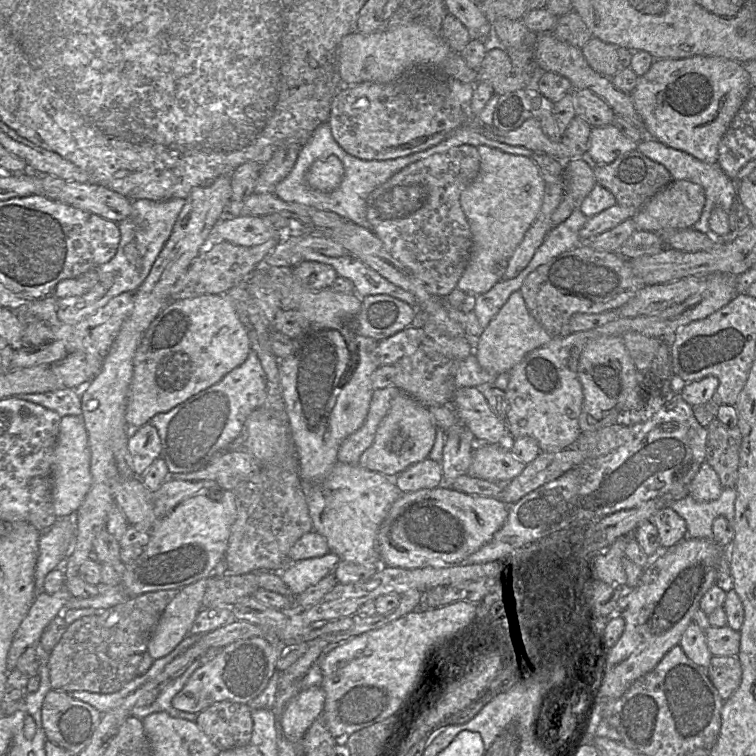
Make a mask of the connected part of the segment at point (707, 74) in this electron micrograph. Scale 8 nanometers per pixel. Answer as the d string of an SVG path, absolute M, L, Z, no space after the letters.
M720 56L654 59L649 70L638 76L631 98L646 133L659 142L686 152L700 161L717 163L720 142L751 90L749 73L741 63Z

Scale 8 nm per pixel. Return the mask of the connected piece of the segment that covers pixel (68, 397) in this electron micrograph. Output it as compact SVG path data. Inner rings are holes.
M61 388L45 393L19 394L14 397L55 411L61 418L65 416L80 416L82 414L79 390Z

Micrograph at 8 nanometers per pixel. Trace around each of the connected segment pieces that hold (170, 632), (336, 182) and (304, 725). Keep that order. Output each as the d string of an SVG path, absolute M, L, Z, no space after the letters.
M209 578L182 587L167 605L146 651L154 660L168 655L189 634L203 608L202 600Z
M330 155L316 160L310 166L306 180L314 189L331 192L340 186L343 176L343 163L337 156Z
M322 687L301 691L285 707L280 716L280 726L290 742L299 742L312 723L322 714L325 692Z

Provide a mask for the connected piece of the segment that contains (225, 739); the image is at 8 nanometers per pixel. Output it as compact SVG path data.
M214 703L200 712L195 722L219 750L250 744L253 719L247 703Z

